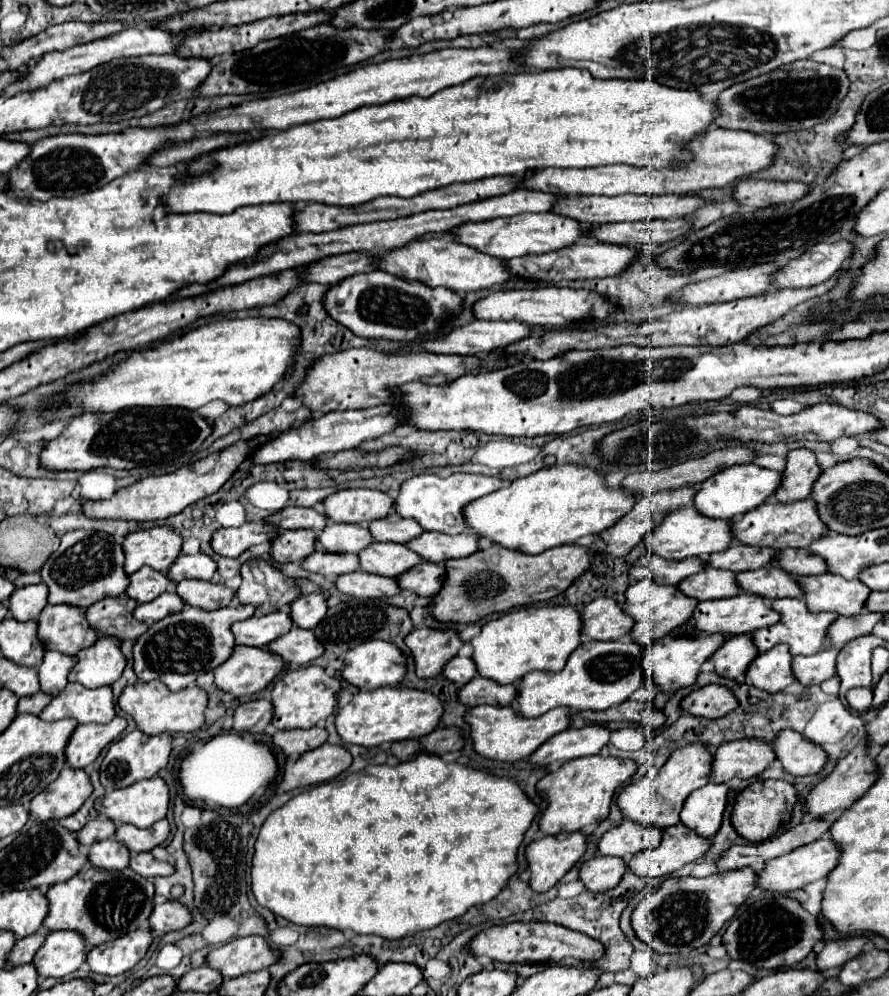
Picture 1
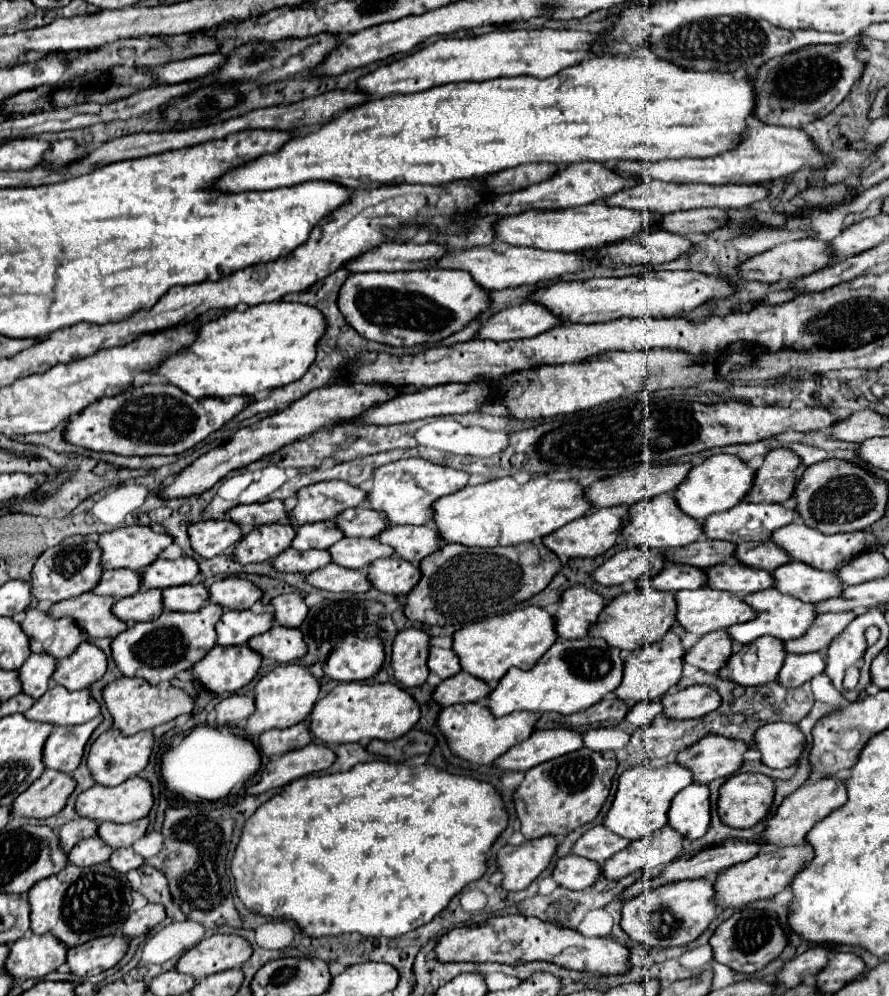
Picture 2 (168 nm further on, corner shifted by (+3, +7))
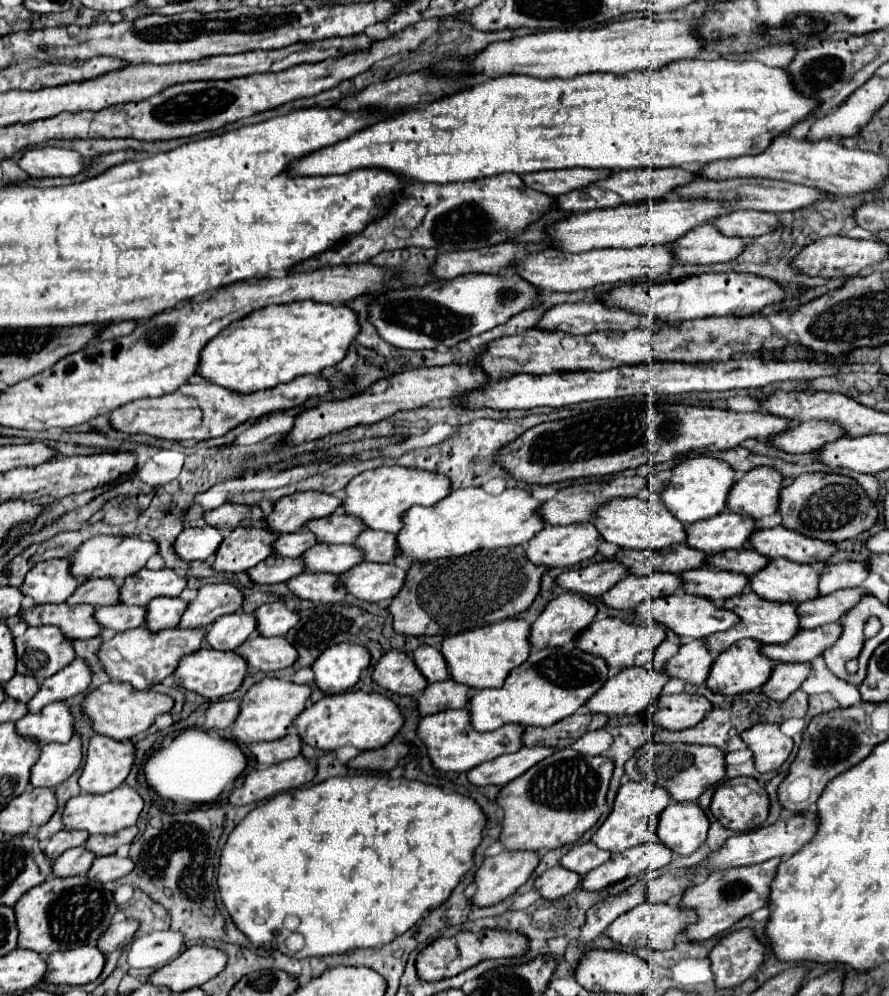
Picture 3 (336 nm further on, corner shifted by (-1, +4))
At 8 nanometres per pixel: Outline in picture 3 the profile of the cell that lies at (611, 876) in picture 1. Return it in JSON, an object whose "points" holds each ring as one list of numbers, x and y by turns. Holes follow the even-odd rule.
{"points":[[557,865,553,869,547,869,541,877,537,877,533,887,543,899,553,901,553,899,559,899,559,897,571,893,579,885,579,881,581,881,581,877,577,873,567,871]]}

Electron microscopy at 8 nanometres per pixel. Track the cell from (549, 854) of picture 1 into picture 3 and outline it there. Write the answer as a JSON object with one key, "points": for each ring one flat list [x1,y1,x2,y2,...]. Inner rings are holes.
{"points":[[503,851,495,857,485,857,483,865,475,871,475,895,471,897,471,905,489,907,507,897,511,897,533,873,539,863,539,855,535,851]]}

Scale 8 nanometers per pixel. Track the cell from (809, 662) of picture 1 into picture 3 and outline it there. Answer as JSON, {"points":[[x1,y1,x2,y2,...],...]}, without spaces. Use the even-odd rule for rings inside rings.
{"points":[[781,663,781,665,775,665,771,677,767,679,767,683,759,691,773,701,783,701,793,691,797,691,801,687,801,683,807,679,809,671,811,671,809,663]]}

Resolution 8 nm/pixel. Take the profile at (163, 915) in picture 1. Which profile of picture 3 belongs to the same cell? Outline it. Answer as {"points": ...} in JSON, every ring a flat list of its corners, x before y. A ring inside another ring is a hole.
{"points":[[123,919,119,923,113,923,105,935,101,935,101,941,97,941,97,947,103,951,103,953,111,953,111,951,117,951,121,947,125,947,131,937,135,935,137,931,137,921,131,921,131,919]]}

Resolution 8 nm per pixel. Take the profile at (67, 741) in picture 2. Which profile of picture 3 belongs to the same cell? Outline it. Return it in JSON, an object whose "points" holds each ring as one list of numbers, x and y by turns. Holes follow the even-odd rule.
{"points":[[75,735,69,743,41,745,41,757,31,767,31,787,55,789,81,765,81,739]]}

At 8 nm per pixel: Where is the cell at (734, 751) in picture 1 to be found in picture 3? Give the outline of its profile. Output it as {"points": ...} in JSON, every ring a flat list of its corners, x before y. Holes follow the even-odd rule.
{"points":[[649,741,641,749,637,749,635,755,625,763,625,773,631,781,645,779,655,787,667,789,671,801,675,803,697,801,707,787,717,785,725,777,725,753,717,747]]}

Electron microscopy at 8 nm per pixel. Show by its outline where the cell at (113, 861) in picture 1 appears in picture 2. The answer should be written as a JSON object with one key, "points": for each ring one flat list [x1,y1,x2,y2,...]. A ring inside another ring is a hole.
{"points":[[93,836,73,846,73,850,69,852,69,862,75,866,95,866,107,862,111,852,111,848,105,848,105,844,101,844,99,836]]}

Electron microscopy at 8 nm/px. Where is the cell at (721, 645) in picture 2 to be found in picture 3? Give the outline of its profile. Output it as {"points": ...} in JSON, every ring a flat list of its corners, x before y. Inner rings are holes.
{"points":[[701,639,679,647,679,653,665,661,663,673,671,679,683,679,691,685,705,683,713,665,713,655]]}

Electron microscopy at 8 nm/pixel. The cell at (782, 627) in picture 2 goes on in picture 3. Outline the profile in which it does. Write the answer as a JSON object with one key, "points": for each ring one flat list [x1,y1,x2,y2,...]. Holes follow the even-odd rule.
{"points":[[745,591,741,595,735,595,733,599,725,599,723,609,733,611,739,617,739,623,735,623,727,631,713,633,713,635,705,637,705,647,713,653,723,653,725,649,731,647,731,643,735,643,739,639,755,639,763,645,767,645,767,643,785,643,799,631,799,617,795,613,793,603,769,603,753,591]]}

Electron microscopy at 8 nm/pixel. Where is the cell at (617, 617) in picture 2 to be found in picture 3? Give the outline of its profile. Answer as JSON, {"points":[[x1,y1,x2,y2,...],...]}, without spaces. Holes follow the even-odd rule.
{"points":[[605,617,605,619,593,621,577,637,575,647,585,653,603,657,605,663,609,663,609,667,629,669,629,667,637,667,637,665,647,665,653,659,653,653,663,639,665,639,665,631,659,625,627,625,621,619]]}

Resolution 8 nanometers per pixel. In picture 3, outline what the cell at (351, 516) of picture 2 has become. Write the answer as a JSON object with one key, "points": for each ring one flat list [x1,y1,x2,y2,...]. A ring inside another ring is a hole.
{"points":[[341,509,333,511,327,517,313,519,303,527,307,531,313,531,317,543,353,543,353,539,365,529,359,519,341,513]]}

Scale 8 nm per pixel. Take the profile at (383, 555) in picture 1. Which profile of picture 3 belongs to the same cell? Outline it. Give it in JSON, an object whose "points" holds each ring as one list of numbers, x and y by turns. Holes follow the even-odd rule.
{"points":[[313,545,299,559,305,571,311,573,345,573,357,563,361,563,361,551,355,545]]}

